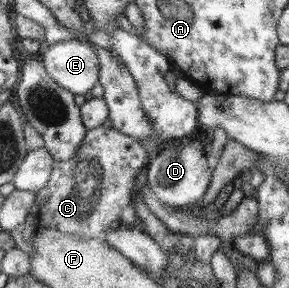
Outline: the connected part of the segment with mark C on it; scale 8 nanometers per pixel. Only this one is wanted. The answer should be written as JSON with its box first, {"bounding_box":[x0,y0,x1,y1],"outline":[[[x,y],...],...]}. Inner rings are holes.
{"bounding_box":[20,126,151,244],"outline":[[[99,126],[88,130],[73,159],[53,163],[47,185],[36,193],[37,199],[20,227],[23,241],[31,244],[37,233],[55,228],[79,239],[100,237],[107,229],[120,224],[123,210],[137,195],[137,177],[151,158],[143,144],[116,129]]]}

